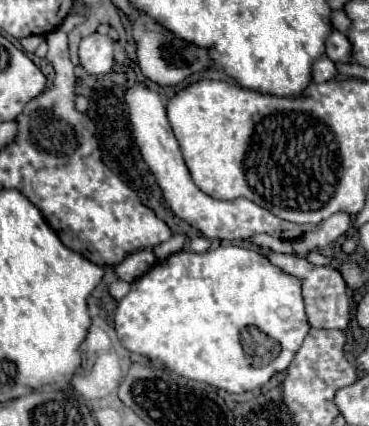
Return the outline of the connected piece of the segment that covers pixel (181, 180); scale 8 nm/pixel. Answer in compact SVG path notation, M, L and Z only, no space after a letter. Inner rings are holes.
M135 83L133 87L125 89L125 103L129 105L129 119L133 125L133 137L135 143L143 155L143 161L151 169L151 173L157 179L157 185L163 191L165 201L169 203L171 211L191 223L195 229L199 229L205 237L209 239L229 239L229 241L239 241L239 239L251 239L253 235L267 233L271 237L295 241L303 237L305 233L313 231L313 225L297 225L283 221L275 217L271 211L255 205L249 199L233 199L233 201L219 201L209 195L205 195L199 187L195 187L189 169L183 161L179 143L171 131L171 125L167 121L165 113L165 103L159 97L155 89L149 89L145 83Z

